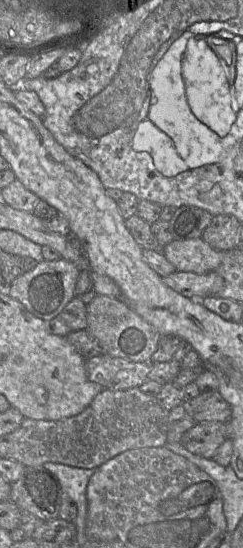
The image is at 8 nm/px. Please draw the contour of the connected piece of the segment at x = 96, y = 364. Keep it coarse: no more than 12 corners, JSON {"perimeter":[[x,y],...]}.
{"perimeter":[[101,354],[88,379],[109,390],[140,387],[151,362]]}

